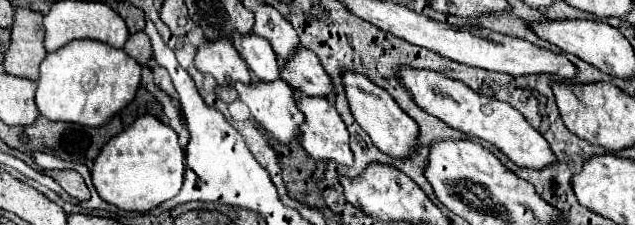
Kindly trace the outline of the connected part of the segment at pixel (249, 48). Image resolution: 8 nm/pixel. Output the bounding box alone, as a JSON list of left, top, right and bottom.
[232,35,280,81]

